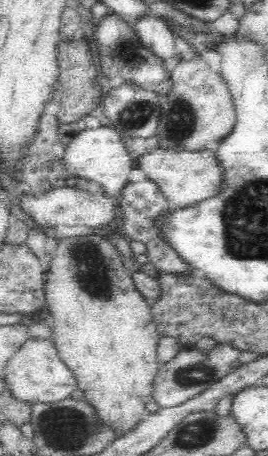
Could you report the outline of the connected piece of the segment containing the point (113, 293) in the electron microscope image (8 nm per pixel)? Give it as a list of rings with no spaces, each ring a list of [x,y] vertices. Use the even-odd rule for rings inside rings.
[[[96,231],[93,236],[67,236],[63,238],[55,238],[55,250],[49,254],[49,264],[45,264],[45,281],[42,284],[44,288],[45,308],[49,312],[49,316],[53,318],[53,325],[50,326],[52,330],[52,341],[55,343],[59,356],[75,373],[79,389],[85,393],[87,400],[92,402],[94,406],[98,407],[102,418],[108,424],[113,424],[116,428],[124,430],[124,433],[129,432],[135,425],[145,417],[145,404],[149,402],[150,386],[158,369],[158,360],[156,357],[156,346],[160,335],[156,330],[156,324],[151,312],[151,305],[145,301],[145,297],[137,290],[133,280],[133,274],[127,270],[125,262],[121,260],[121,253],[113,244],[111,238],[101,231]]]

